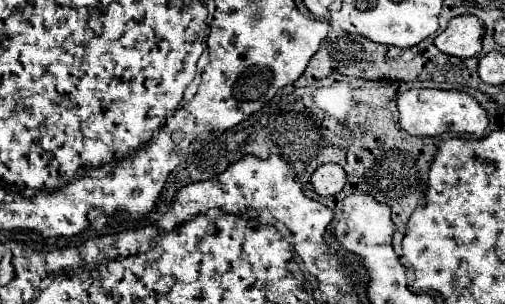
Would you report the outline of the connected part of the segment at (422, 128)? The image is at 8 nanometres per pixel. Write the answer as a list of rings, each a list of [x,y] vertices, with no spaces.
[[[413,88],[403,92],[397,98],[399,124],[413,136],[439,136],[443,132],[467,132],[481,136],[489,126],[487,110],[469,94],[459,90],[429,90],[429,88]]]

